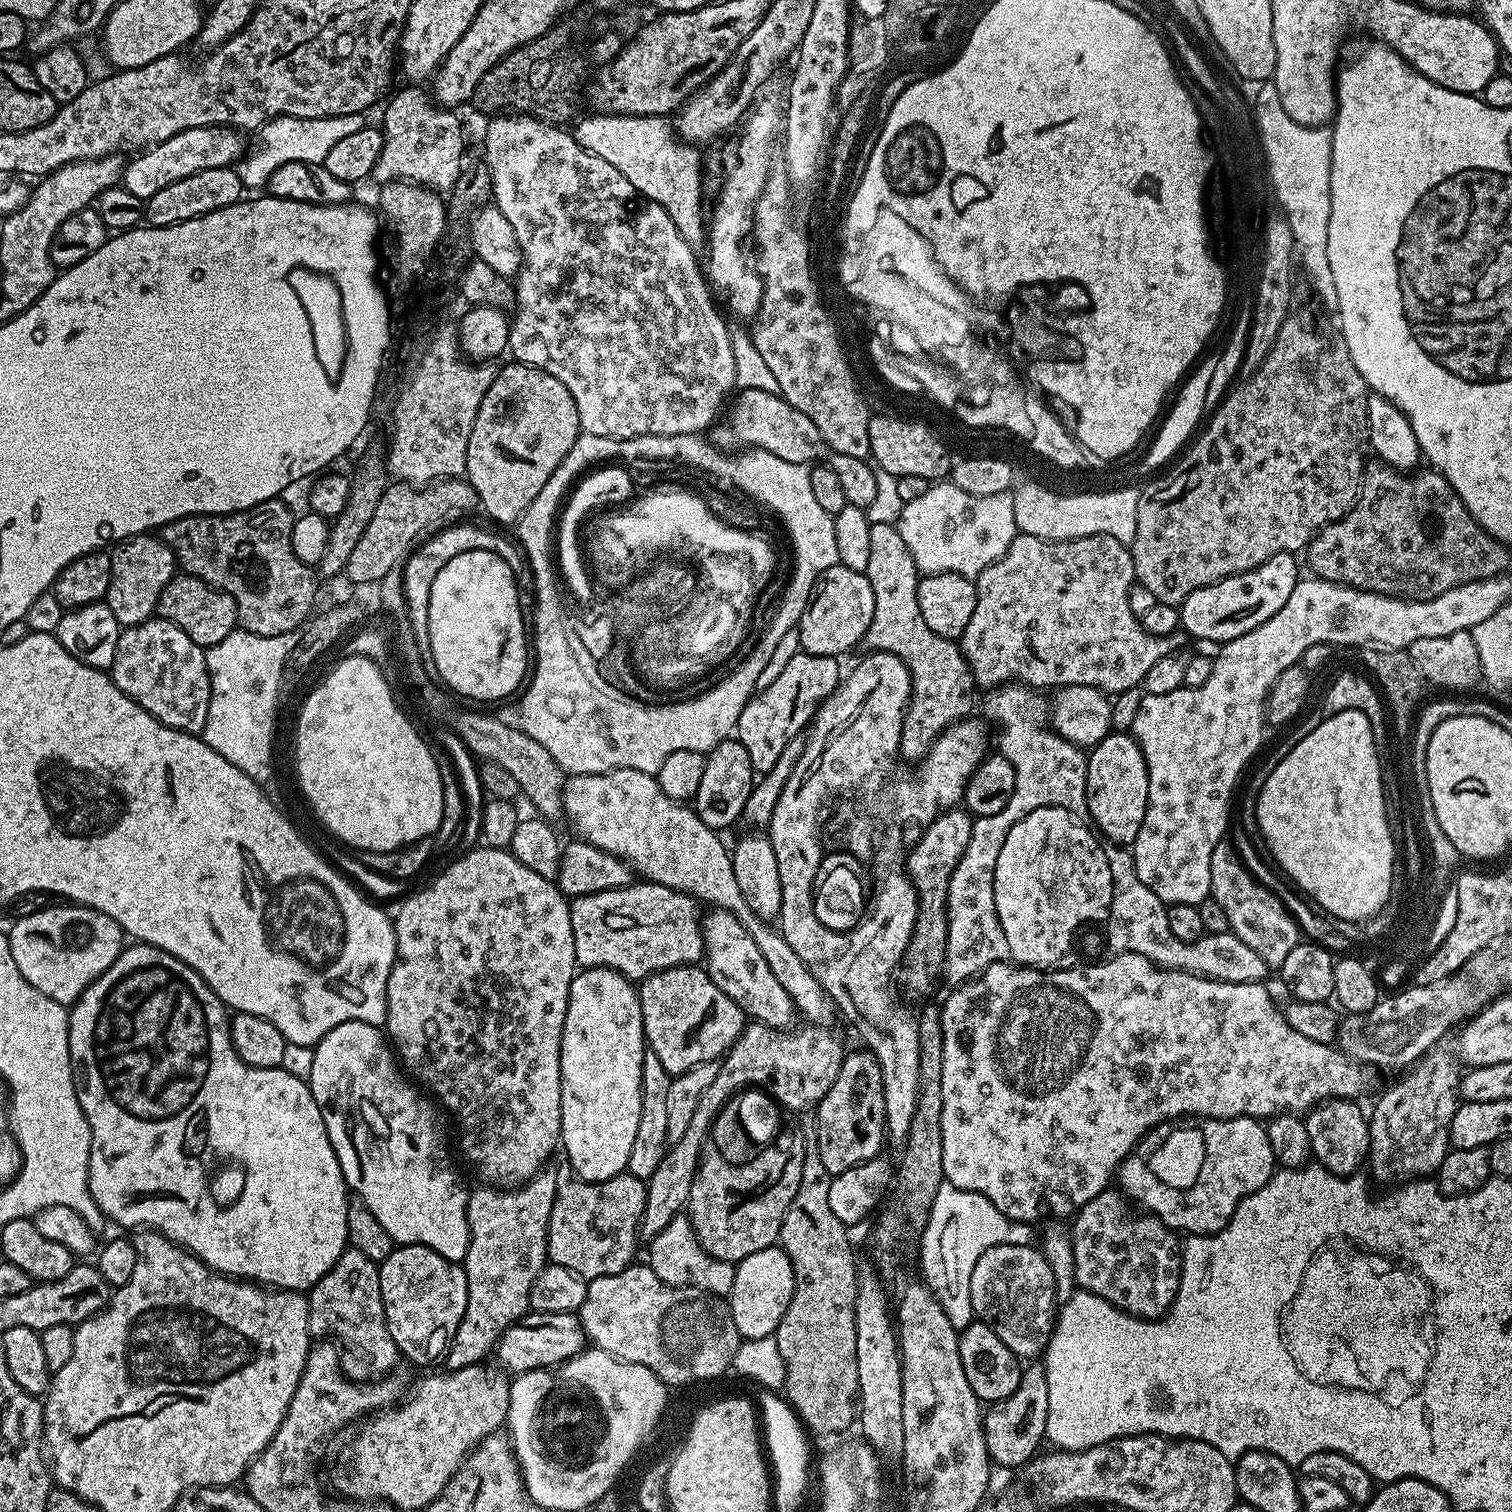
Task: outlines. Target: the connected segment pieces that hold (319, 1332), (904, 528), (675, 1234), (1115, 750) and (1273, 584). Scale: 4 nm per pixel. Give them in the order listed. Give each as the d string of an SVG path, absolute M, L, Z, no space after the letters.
M347 1247L344 1253L338 1258L336 1265L331 1268L324 1277L318 1281L312 1288L309 1288L307 1293L308 1297L308 1331L313 1337L327 1338L331 1343L335 1344L340 1354L340 1371L353 1382L371 1382L387 1377L393 1371L392 1368L396 1364L396 1360L401 1359L401 1354L396 1348L394 1338L390 1338L390 1330L386 1326L386 1314L384 1313L384 1303L382 1302L382 1290L380 1289L380 1265L375 1260L366 1258L366 1254L362 1254L362 1250L354 1247Z
M936 482L926 490L926 494L914 498L914 502L903 505L899 510L900 520L895 521L895 526L902 534L902 542L906 542L906 550L910 550L910 558L914 558L921 576L933 576L943 572L953 572L969 578L980 576L986 566L1006 555L1010 550L1010 542L1014 542L1018 535L1011 491L975 496L966 494L966 490L958 490L954 483Z
M687 1215L675 1216L670 1226L666 1226L666 1230L662 1230L657 1236L651 1237L647 1244L646 1263L654 1270L654 1274L658 1274L658 1278L662 1278L664 1284L669 1284L671 1288L697 1288L715 1296L727 1297L731 1293L736 1265L722 1262L702 1250L692 1229L692 1221Z
M1128 732L1108 733L1102 742L1098 742L1087 753L1088 773L1086 774L1086 798L1088 799L1088 815L1091 816L1096 831L1105 841L1117 846L1131 846L1138 838L1138 830L1146 818L1148 809L1148 771L1142 750L1138 742Z
M1279 552L1254 570L1246 570L1210 586L1202 586L1202 590L1194 590L1194 594L1178 605L1179 627L1189 637L1192 635L1196 640L1213 640L1216 646L1222 646L1234 638L1242 638L1242 634L1262 626L1262 622L1274 618L1274 614L1286 606L1297 580L1302 576L1302 572L1296 569L1296 559L1291 552Z

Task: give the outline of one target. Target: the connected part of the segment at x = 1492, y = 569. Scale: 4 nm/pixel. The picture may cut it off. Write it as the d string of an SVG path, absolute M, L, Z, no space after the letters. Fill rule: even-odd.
M1387 466L1379 467L1369 467L1365 471L1364 483L1360 490L1360 497L1356 499L1356 505L1342 519L1336 520L1335 523L1328 524L1327 527L1320 529L1312 537L1312 541L1309 542L1306 555L1308 555L1308 564L1312 567L1311 575L1313 577L1329 580L1335 584L1344 584L1348 588L1377 592L1387 596L1398 596L1405 600L1432 600L1438 594L1446 594L1446 590L1454 590L1454 586L1462 586L1466 582L1478 582L1486 578L1494 578L1509 571L1509 545L1503 544L1496 540L1495 536L1484 531L1481 524L1468 513L1462 498L1458 498L1458 494L1452 489L1450 482L1446 482L1446 478L1442 473L1435 470L1427 470L1428 472L1417 471L1415 474L1405 474L1403 471Z

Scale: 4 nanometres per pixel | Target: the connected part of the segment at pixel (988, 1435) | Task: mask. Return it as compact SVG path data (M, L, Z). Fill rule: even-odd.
M1032 1362L1021 1371L1020 1385L1010 1398L1002 1398L991 1405L992 1408L983 1413L984 1437L986 1438L986 1450L993 1465L1004 1468L1016 1468L1019 1464L1027 1465L1041 1451L1040 1444L1045 1443L1044 1431L1046 1430L1046 1414L1050 1410L1050 1394L1046 1390L1046 1374L1044 1365L1040 1362Z

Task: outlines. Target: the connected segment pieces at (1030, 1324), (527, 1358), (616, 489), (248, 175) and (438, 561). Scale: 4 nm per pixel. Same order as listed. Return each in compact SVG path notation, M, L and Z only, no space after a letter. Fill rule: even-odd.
M1003 1244L986 1250L970 1274L970 1302L975 1319L990 1326L1021 1361L1039 1357L1048 1347L1058 1317L1058 1301L1054 1270L1039 1247Z
M533 1312L521 1318L517 1324L511 1324L502 1335L500 1342L494 1349L494 1356L500 1359L499 1367L512 1374L534 1371L536 1368L553 1368L557 1364L566 1364L577 1354L584 1351L586 1337L584 1327L580 1324L580 1317L575 1312Z
M606 464L587 473L569 493L561 513L558 517L556 535L557 571L560 574L563 587L569 597L578 602L588 602L594 594L594 582L589 572L586 556L582 545L580 526L592 514L592 510L599 511L610 505L628 502L636 489L628 469L618 464ZM614 465L614 466L612 466ZM590 513L590 514L589 514ZM594 587L594 588L593 588Z
M342 114L330 118L290 118L289 116L275 116L270 123L259 129L260 148L247 153L235 165L238 178L244 183L245 189L263 189L268 179L279 168L286 166L291 160L301 160L307 164L323 164L326 154L342 138L355 134L366 126L365 117L361 114ZM252 152L252 153L251 153Z
M459 522L442 529L435 536L420 544L406 559L403 564L403 592L406 605L410 607L410 610L412 610L412 600L424 600L424 616L429 614L430 591L434 580L439 570L446 566L446 562L458 554L464 554L468 550L490 550L507 562L513 571L526 563L521 549L510 538L509 541L506 537L494 534L482 526L468 523Z

